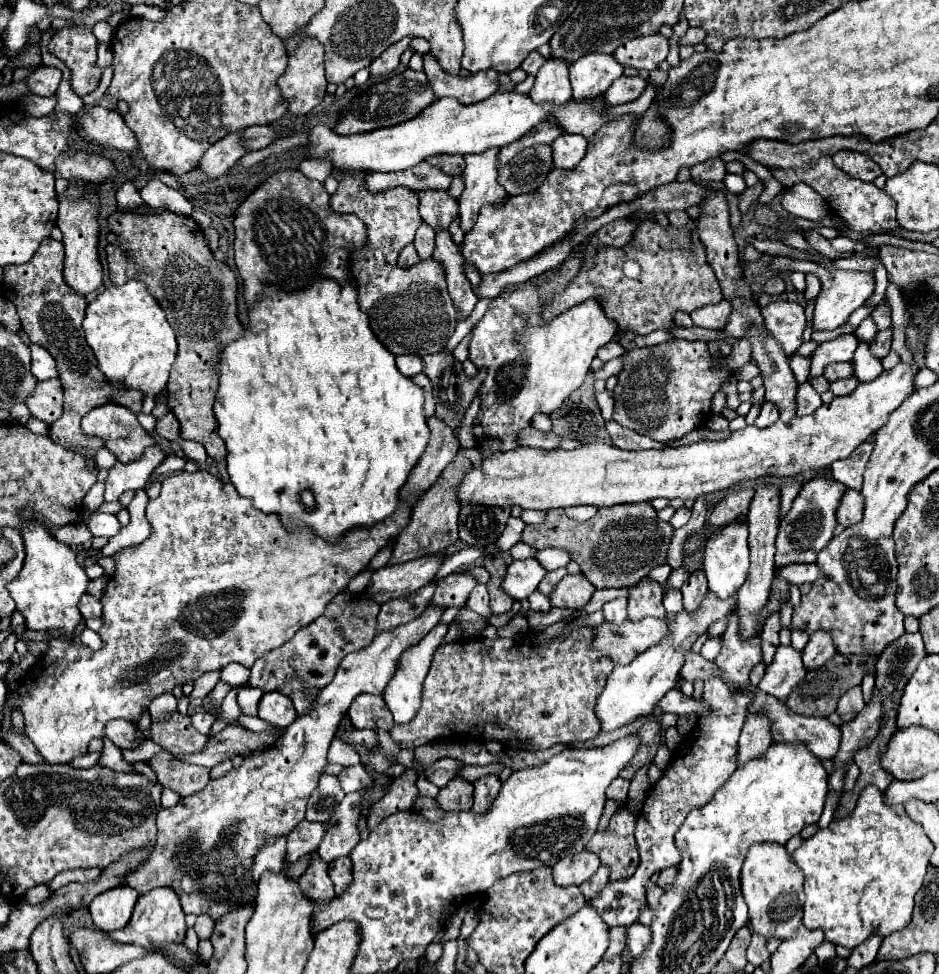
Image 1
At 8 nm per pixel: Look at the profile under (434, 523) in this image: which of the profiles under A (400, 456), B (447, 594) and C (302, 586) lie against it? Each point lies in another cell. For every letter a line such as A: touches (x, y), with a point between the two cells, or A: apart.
A: apart
B: apart
C: touches (404, 528)

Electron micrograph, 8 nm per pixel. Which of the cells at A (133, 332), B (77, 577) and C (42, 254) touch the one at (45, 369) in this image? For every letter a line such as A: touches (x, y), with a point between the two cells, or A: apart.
A: apart
B: apart
C: touches (50, 355)

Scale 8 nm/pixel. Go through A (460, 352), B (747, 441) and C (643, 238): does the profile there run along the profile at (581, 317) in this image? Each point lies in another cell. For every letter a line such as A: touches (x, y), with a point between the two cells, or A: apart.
A: touches (469, 344)
B: touches (498, 451)
C: touches (589, 297)

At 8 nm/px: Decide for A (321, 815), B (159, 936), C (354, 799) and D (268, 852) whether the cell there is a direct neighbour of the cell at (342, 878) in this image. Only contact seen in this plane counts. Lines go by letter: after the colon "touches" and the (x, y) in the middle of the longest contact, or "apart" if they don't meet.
A: apart
B: apart
C: touches (338, 857)
D: apart

